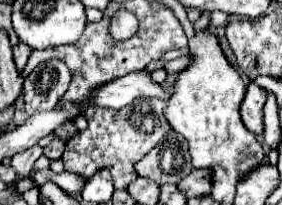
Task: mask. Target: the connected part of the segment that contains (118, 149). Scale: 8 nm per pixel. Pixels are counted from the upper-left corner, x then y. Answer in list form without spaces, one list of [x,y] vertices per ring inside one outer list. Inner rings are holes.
[[[159,98],[135,100],[133,104],[121,110],[89,108],[85,112],[89,122],[87,130],[77,132],[65,144],[65,152],[61,156],[65,170],[91,178],[97,170],[109,168],[113,174],[115,188],[127,188],[137,178],[133,164],[141,160],[169,132],[169,124],[167,124],[167,118],[163,116],[163,108],[165,108],[165,102]]]

